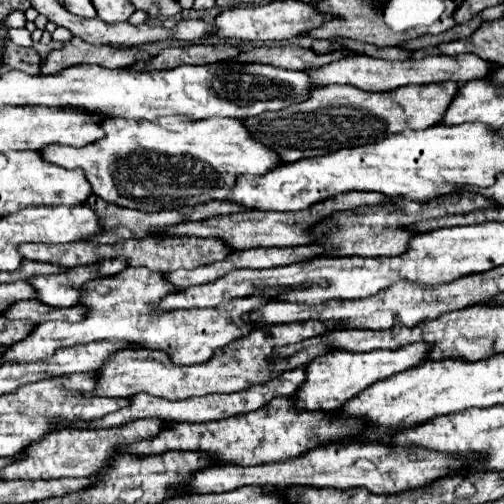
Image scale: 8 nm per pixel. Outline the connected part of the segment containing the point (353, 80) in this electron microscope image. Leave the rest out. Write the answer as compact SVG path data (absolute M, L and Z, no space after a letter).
M464 53L456 57L434 55L434 57L406 59L406 61L382 61L382 59L372 59L366 55L356 55L356 57L334 61L320 69L308 69L306 73L316 85L346 83L346 85L354 85L364 91L390 91L390 89L404 87L404 85L428 85L428 83L444 83L444 81L468 83L472 79L486 79L488 73L492 73L490 67L498 69L498 65L488 65L488 61L480 61L480 57L476 57L474 53L468 53L468 55Z

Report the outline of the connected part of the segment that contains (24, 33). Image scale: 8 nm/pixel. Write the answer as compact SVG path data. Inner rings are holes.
M8 29L10 39L20 47L32 47L32 37L28 29Z

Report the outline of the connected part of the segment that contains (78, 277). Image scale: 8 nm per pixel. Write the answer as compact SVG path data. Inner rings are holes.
M98 265L72 267L60 275L40 275L32 277L30 285L36 287L38 299L54 307L76 307L80 303L80 285L86 285L90 279L100 277Z

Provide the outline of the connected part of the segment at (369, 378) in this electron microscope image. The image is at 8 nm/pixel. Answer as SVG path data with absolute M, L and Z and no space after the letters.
M406 345L404 349L378 349L370 353L352 353L352 351L334 351L324 357L318 357L316 361L308 363L308 377L304 385L294 395L298 409L310 409L310 411L336 411L352 397L360 395L364 389L374 385L376 381L384 381L400 371L412 369L420 363L424 363L424 357L428 357L426 345Z

